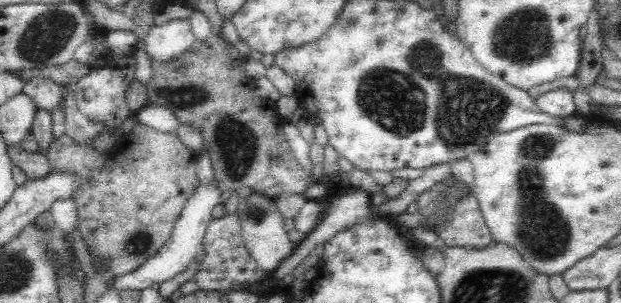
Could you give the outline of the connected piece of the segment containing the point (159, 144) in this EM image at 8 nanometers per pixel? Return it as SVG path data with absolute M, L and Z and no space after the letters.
M139 123L106 153L104 166L72 197L78 209L77 232L101 275L116 278L132 272L164 247L185 202L199 188L197 159L198 152L188 150L178 133L160 133Z

